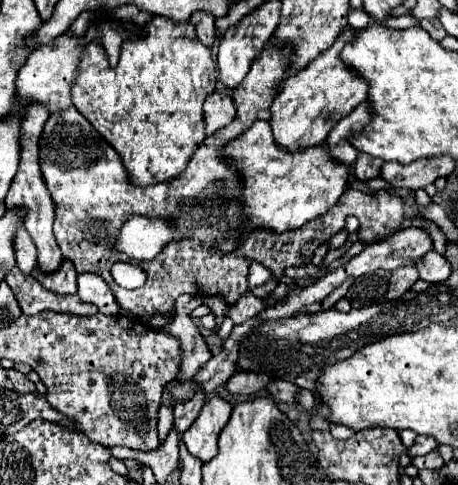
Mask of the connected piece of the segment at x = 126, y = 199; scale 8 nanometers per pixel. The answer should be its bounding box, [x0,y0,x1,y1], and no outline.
[40,42,348,320]

